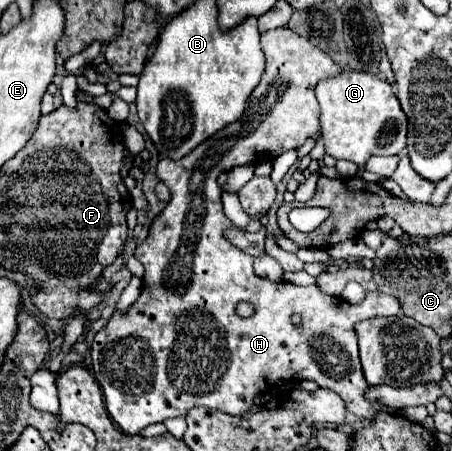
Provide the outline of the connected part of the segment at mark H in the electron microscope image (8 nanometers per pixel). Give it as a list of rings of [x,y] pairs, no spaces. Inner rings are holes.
[[[289,27],[265,31],[261,35],[261,45],[267,65],[261,85],[247,101],[243,117],[205,139],[179,161],[159,155],[157,177],[169,187],[171,201],[163,209],[161,237],[147,237],[143,245],[135,249],[135,257],[145,267],[143,289],[137,301],[127,311],[115,311],[107,325],[93,339],[93,375],[103,389],[111,419],[129,435],[139,433],[151,423],[163,423],[171,417],[185,417],[187,411],[199,405],[223,411],[227,415],[245,415],[253,409],[253,399],[257,395],[281,381],[293,379],[309,379],[319,387],[339,393],[347,409],[363,419],[373,419],[377,411],[397,413],[381,403],[367,403],[363,397],[369,385],[359,363],[355,323],[377,315],[403,317],[401,303],[391,295],[367,293],[363,303],[351,305],[341,297],[323,293],[317,285],[299,287],[287,281],[275,283],[271,279],[257,277],[253,271],[253,257],[239,251],[223,237],[223,231],[233,225],[221,209],[221,187],[217,183],[219,173],[231,171],[235,165],[257,165],[271,161],[289,149],[299,149],[307,137],[317,137],[319,103],[315,99],[315,85],[341,73],[341,67],[335,65],[327,53],[317,49],[307,39],[295,35]],[[241,301],[255,305],[255,313],[251,317],[237,315],[235,307]],[[293,315],[301,317],[299,325],[293,325]]]

